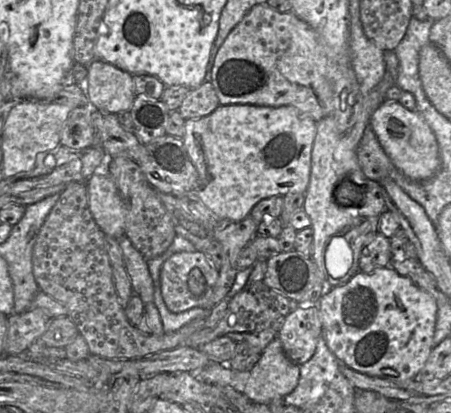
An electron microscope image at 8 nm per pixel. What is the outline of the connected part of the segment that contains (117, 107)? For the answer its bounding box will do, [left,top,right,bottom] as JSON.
[85,58,137,113]

